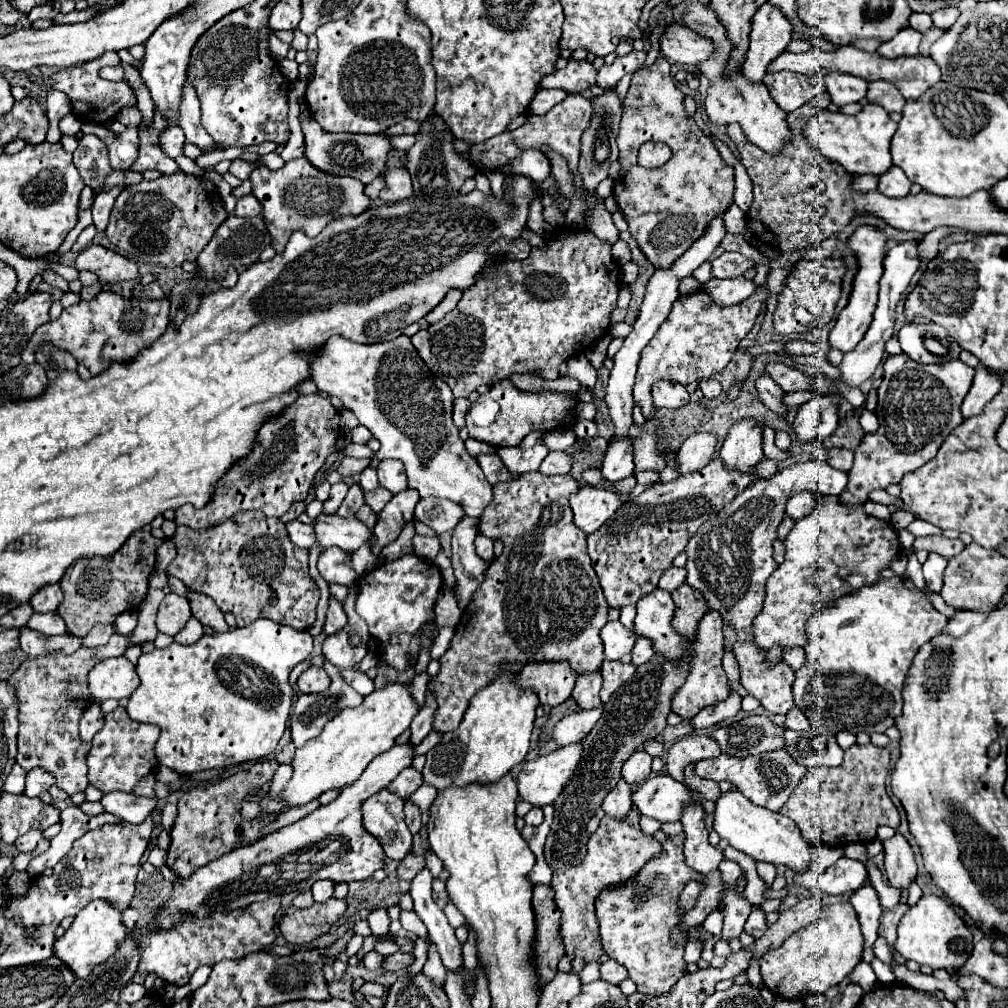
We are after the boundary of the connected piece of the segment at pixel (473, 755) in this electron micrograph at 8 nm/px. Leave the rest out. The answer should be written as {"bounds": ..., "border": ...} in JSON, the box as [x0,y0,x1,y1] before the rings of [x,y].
{"bounds":[421,665,539,791],"border":[[[509,665],[497,681],[483,687],[471,699],[461,725],[455,731],[445,733],[441,741],[427,753],[427,763],[421,771],[425,783],[439,791],[451,785],[491,785],[525,759],[535,721],[535,707],[539,701],[535,693],[513,685],[513,677],[519,669],[521,665]]]}

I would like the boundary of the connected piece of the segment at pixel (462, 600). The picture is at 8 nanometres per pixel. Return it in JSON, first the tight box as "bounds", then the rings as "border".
{"bounds":[451,517,487,611],"border":[[[463,517],[459,521],[457,529],[453,531],[451,547],[453,547],[453,571],[457,577],[457,599],[459,599],[459,609],[465,611],[467,605],[471,603],[471,597],[479,589],[485,577],[487,561],[483,561],[475,553],[475,537],[479,535],[479,519]]]}

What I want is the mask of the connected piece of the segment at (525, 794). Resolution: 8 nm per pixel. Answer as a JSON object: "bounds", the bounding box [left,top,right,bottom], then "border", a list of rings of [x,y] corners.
{"bounds":[517,743,583,807],"border":[[[575,743],[529,761],[517,777],[519,797],[535,807],[553,803],[575,777],[581,759],[583,743]]]}

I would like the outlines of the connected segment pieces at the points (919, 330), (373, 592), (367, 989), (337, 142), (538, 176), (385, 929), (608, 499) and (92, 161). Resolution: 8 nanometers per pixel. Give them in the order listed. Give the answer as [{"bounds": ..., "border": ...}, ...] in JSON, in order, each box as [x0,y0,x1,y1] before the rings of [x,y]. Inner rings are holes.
[{"bounds":[897,323,961,363],"border":[[[907,323],[901,327],[899,335],[897,335],[899,343],[901,343],[901,349],[917,363],[941,363],[941,359],[955,359],[959,357],[961,353],[961,347],[955,339],[951,339],[947,335],[947,331],[935,323],[929,323],[929,325],[917,325],[917,323]],[[931,337],[931,339],[937,339],[937,341],[945,341],[945,347],[949,349],[947,355],[935,355],[931,353],[927,347],[925,347],[925,339]]]},{"bounds":[355,553,443,669],"border":[[[407,553],[395,561],[379,563],[373,571],[363,575],[357,585],[359,593],[355,609],[369,625],[369,633],[377,639],[381,659],[395,669],[405,669],[409,665],[409,655],[419,653],[423,627],[435,623],[433,607],[443,585],[441,571],[417,555]]]},{"bounds":[359,983,387,997],"border":[[[365,983],[361,989],[359,989],[365,997],[385,997],[385,993],[387,993],[387,989],[383,987],[383,985],[379,985],[379,983]]]},{"bounds":[303,121,391,183],"border":[[[303,121],[305,133],[305,157],[321,171],[333,175],[351,175],[363,183],[371,183],[383,171],[383,157],[391,149],[389,141],[383,135],[351,135],[351,133],[327,133],[319,127],[317,121]]]},{"bounds":[505,149,551,183],"border":[[[527,149],[527,153],[523,153],[523,157],[515,159],[511,165],[507,165],[505,173],[525,175],[535,183],[543,183],[551,177],[551,163],[549,163],[547,155]]]},{"bounds":[367,909,391,936],"border":[[[376,909],[367,918],[371,931],[376,936],[385,935],[389,932],[391,919],[384,909]]]},{"bounds":[569,485,621,533],"border":[[[583,485],[569,497],[569,503],[575,515],[575,525],[585,533],[593,533],[615,513],[621,505],[621,497],[607,489]]]},{"bounds":[73,135,111,191],"border":[[[83,135],[77,151],[73,153],[73,161],[85,185],[89,185],[93,191],[99,191],[103,177],[111,171],[105,143],[97,135]]]}]

